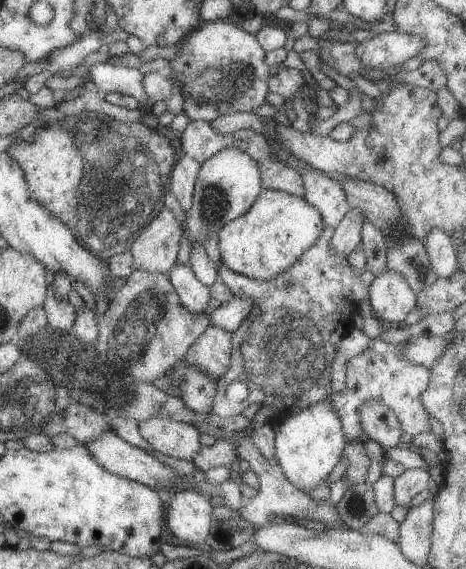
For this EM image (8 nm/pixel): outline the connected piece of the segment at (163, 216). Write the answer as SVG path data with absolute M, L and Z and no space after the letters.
M163 207L129 248L135 270L146 269L151 273L164 274L170 272L178 256L183 220L183 217L177 217L170 208Z

